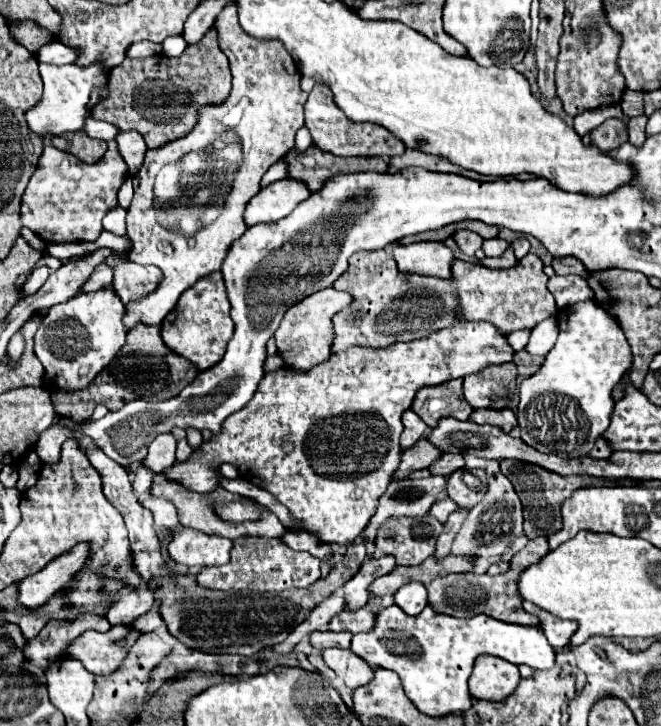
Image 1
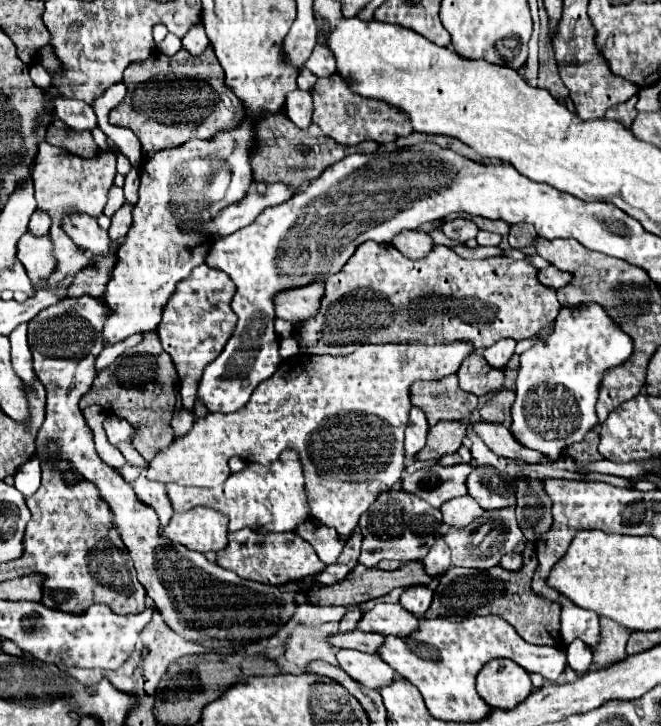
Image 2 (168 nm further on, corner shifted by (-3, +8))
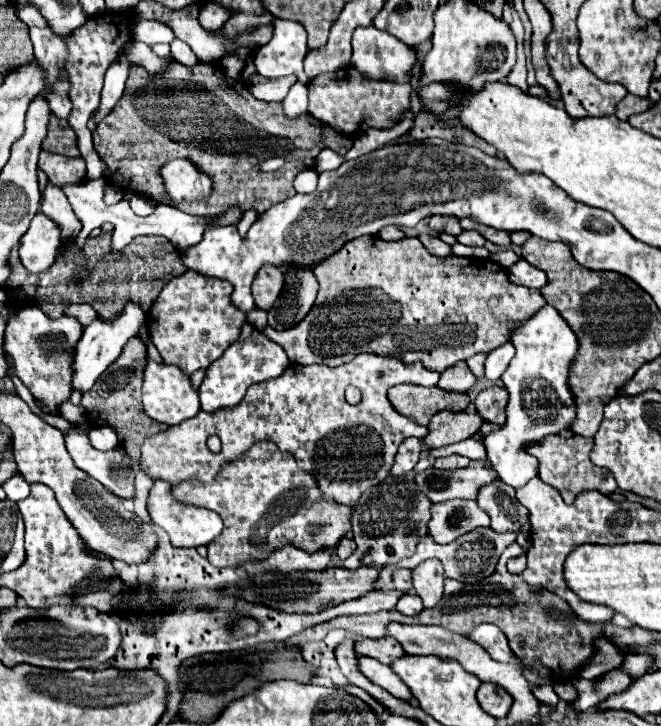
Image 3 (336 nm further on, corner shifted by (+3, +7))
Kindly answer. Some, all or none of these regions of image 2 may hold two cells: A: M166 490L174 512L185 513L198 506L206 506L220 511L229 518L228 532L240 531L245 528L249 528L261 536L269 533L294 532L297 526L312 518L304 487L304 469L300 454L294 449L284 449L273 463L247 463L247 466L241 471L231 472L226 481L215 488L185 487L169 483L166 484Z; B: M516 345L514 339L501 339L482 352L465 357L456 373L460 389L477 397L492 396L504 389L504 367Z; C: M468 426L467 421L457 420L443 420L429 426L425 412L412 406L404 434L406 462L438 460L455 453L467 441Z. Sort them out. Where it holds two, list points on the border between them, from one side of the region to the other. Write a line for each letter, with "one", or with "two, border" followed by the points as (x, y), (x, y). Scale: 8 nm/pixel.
A: one
B: two, border (480, 352), (481, 356), (491, 366), (499, 367), (503, 370)
C: two, border (430, 426), (426, 441), (416, 453), (416, 458)

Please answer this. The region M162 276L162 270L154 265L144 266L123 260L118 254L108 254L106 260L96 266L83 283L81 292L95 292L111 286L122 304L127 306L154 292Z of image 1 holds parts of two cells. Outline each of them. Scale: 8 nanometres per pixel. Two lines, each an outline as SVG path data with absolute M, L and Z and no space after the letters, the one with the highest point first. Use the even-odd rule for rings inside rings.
M108 254L104 263L114 269L111 289L124 306L150 295L162 280L160 268L123 260L118 254Z
M102 263L94 268L92 275L83 283L81 292L95 292L99 289L112 286L114 269L106 263Z

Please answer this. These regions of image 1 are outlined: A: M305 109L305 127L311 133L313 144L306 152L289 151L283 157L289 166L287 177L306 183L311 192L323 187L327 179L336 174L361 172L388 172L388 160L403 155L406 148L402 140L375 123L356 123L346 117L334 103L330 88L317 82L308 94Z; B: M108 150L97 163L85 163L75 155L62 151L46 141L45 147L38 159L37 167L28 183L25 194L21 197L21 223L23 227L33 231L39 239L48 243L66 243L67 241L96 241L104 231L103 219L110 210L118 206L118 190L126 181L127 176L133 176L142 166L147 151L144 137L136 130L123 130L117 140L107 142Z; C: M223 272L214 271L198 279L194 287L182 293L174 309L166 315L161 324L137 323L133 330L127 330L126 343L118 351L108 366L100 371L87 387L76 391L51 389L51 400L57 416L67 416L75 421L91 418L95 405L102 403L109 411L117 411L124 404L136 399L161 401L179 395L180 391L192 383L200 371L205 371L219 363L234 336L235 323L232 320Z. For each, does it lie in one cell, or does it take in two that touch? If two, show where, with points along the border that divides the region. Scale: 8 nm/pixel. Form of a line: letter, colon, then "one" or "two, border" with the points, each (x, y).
A: two, border (312, 144), (338, 157), (383, 157), (387, 161)
B: two, border (116, 141), (117, 151), (126, 163), (130, 174)
C: two, border (161, 324), (161, 339), (175, 353), (181, 354), (190, 361), (199, 371)

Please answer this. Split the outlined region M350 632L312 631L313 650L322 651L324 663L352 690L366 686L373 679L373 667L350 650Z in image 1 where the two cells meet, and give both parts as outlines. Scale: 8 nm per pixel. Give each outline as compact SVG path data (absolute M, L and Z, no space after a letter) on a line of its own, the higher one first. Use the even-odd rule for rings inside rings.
M312 631L309 641L313 650L323 651L326 648L349 649L353 634L350 632Z
M350 648L323 649L322 659L336 673L337 679L343 680L345 685L352 690L366 686L366 683L374 677L373 667L355 655Z

